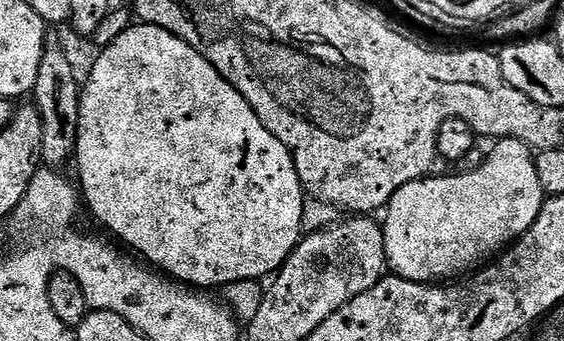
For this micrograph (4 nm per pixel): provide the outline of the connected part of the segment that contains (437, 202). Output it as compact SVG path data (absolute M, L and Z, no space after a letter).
M498 140L492 146L493 152L491 148L479 170L416 180L403 186L389 199L383 212L383 227L385 258L392 275L420 284L449 282L464 277L520 240L522 234L536 222L547 197L543 186L539 186L534 149L518 140Z

